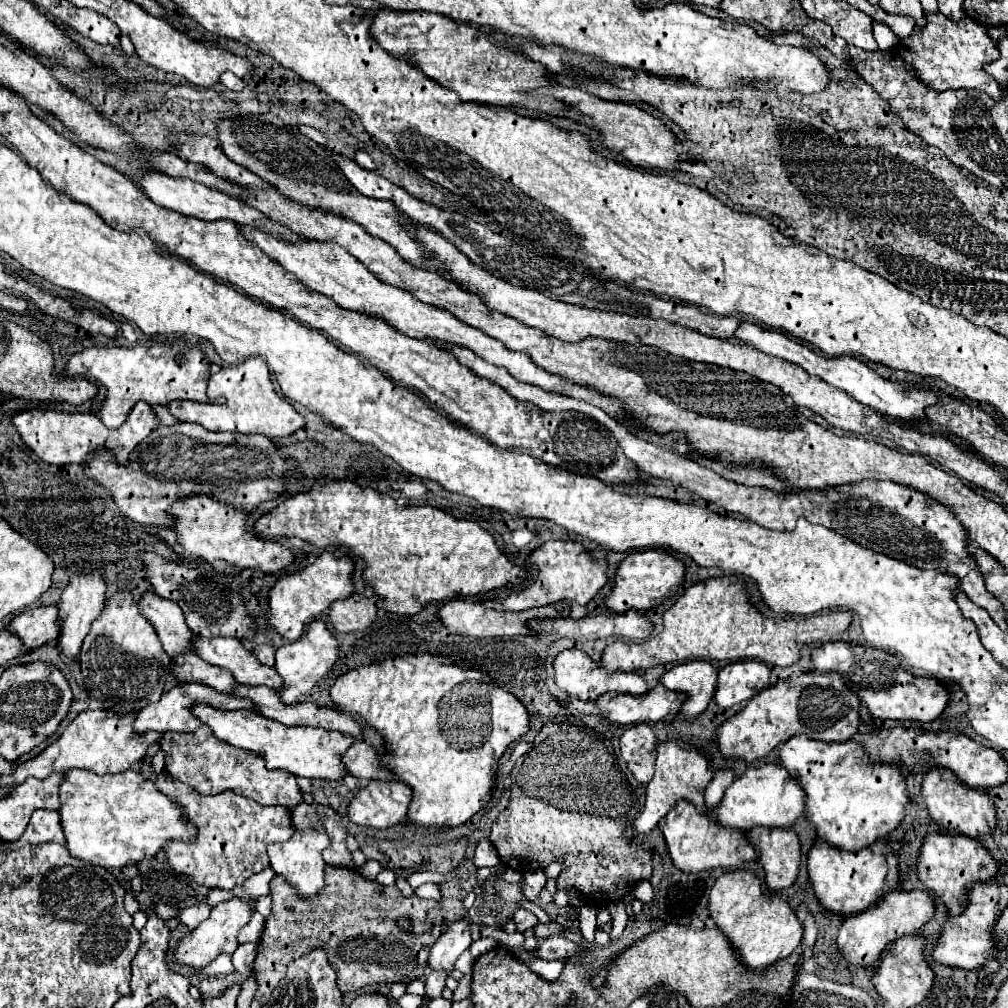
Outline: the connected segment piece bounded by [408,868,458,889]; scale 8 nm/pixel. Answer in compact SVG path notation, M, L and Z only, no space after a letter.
M457 868L446 874L440 874L431 871L416 872L408 877L408 883L410 883L414 889L416 889L416 887L420 887L420 885L424 883L434 883L439 885L456 877L456 873L458 873Z

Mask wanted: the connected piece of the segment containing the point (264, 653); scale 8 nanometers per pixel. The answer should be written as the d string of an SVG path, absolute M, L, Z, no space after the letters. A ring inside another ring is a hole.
M268 643L258 645L252 653L258 657L258 661L262 665L274 665L274 647L272 645L268 645Z

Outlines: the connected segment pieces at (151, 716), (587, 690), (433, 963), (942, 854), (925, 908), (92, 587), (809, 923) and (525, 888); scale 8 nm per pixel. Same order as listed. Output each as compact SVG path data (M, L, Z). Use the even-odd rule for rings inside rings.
M180 683L176 685L174 689L166 691L158 703L150 703L146 705L146 709L142 709L138 713L138 719L134 723L134 729L136 731L160 731L160 733L166 733L166 731L196 731L202 721L192 713L192 707L198 705L198 703L204 703L204 705L210 705L214 709L222 709L222 711L236 711L236 709L250 709L250 711L258 711L256 709L256 703L250 701L250 699L244 699L244 697L232 697L232 695L226 695L226 693L218 693L216 689L210 689L208 685L200 685L200 683Z
M568 649L562 651L556 661L554 661L554 669L556 669L556 685L584 701L596 701L600 695L610 693L610 691L618 691L618 693L630 693L630 695L644 695L648 693L648 683L642 675L638 673L610 673L604 667L600 667L596 661L592 661L584 651L580 649Z
M460 917L458 921L446 925L440 939L432 945L428 967L434 971L444 969L446 973L450 973L454 969L454 961L470 947L470 943L470 919Z
M932 833L924 839L920 859L918 859L918 877L950 911L950 915L960 915L968 901L968 891L974 883L992 881L998 875L998 861L990 855L986 847L978 839L970 839L966 835L944 835Z
M916 889L916 891L888 893L880 903L844 921L838 933L838 949L854 965L864 965L864 967L874 965L880 961L882 953L892 941L918 931L924 923L932 919L932 915L934 915L934 899L930 897L928 891Z
M94 571L94 573L76 573L76 575L70 577L70 583L62 591L62 599L58 601L60 619L62 619L62 633L58 637L58 649L64 655L78 657L82 641L84 641L86 633L90 631L92 621L102 611L102 605L104 605L104 599L106 599L104 593L106 593L106 583L104 583L104 577L98 571Z
M811 913L807 914L804 920L804 939L802 939L802 949L812 947L816 943L818 929Z
M538 869L538 871L528 871L528 873L524 873L522 875L522 893L524 893L524 897L528 899L528 901L534 901L534 899L538 899L538 893L540 893L540 889L544 887L544 883L546 883L546 875L544 875L544 871L542 869Z

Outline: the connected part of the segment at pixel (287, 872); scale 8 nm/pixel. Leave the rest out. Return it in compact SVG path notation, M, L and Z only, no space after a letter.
M306 829L306 831L296 831L286 843L272 843L268 845L268 855L270 855L270 867L278 873L284 875L294 889L298 889L300 897L310 897L318 893L324 887L324 859L322 851L330 845L330 837L324 831L316 829Z

